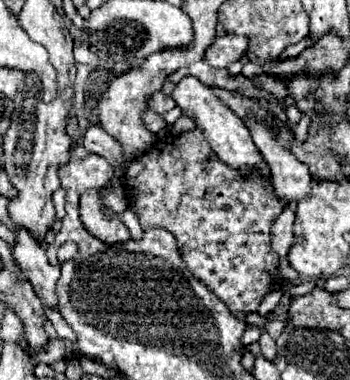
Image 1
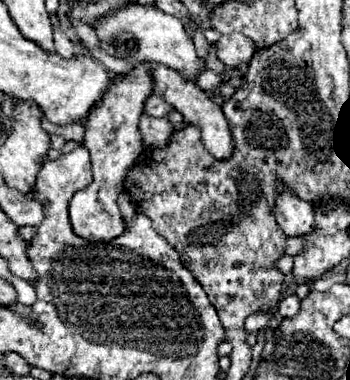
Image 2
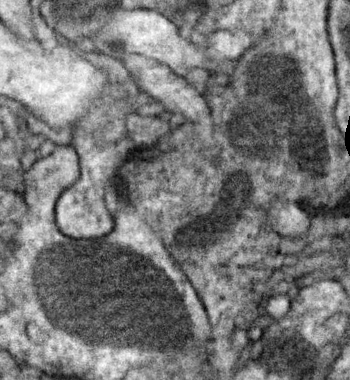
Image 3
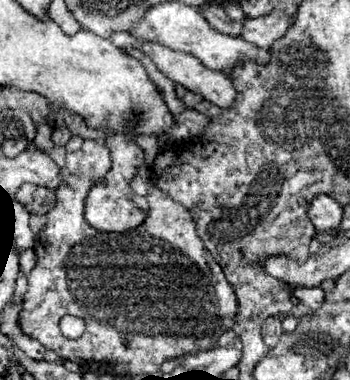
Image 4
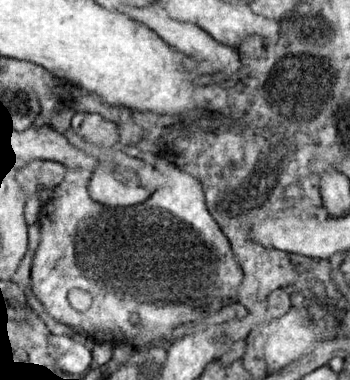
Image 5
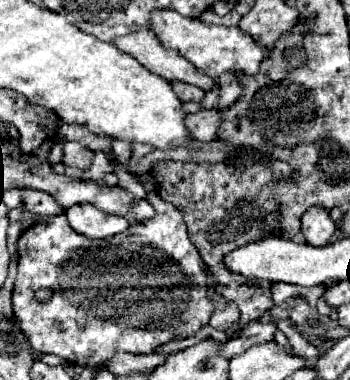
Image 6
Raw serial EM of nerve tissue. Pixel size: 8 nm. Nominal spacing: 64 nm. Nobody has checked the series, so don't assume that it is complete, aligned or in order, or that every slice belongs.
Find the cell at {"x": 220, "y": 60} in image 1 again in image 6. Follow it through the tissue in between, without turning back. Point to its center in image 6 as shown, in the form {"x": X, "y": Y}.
{"x": 270, "y": 20}

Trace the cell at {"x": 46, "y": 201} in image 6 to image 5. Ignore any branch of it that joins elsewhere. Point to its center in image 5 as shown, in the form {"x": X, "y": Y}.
{"x": 50, "y": 174}

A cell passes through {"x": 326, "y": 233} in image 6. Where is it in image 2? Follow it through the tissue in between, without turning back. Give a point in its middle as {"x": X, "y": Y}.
{"x": 297, "y": 219}

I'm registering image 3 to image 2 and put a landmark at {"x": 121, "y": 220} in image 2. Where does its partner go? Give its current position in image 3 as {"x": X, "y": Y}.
{"x": 109, "y": 219}

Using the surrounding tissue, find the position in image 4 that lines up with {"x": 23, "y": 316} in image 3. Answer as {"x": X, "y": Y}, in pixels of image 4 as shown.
{"x": 57, "y": 311}

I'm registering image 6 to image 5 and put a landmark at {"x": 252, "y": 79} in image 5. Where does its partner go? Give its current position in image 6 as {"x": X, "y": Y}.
{"x": 233, "y": 107}

